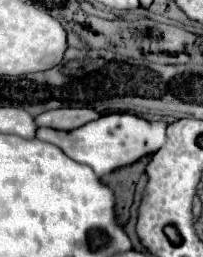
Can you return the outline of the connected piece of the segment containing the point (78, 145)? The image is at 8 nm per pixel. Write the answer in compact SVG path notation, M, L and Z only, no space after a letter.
M118 112L118 114L104 114L98 120L88 122L86 126L72 130L72 132L38 128L36 138L58 146L62 152L66 152L68 158L90 166L96 176L106 176L122 166L134 164L146 154L154 154L156 150L160 150L160 146L164 144L164 136L166 136L164 132L166 132L164 122L148 122L134 114Z

